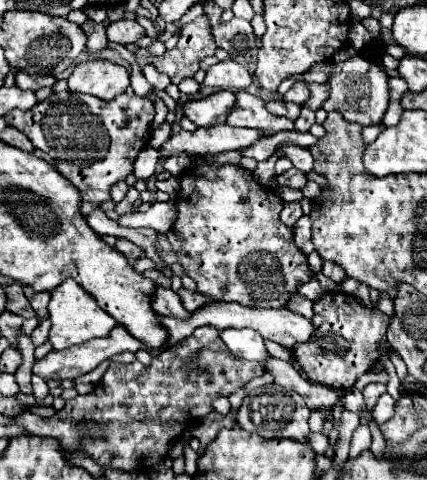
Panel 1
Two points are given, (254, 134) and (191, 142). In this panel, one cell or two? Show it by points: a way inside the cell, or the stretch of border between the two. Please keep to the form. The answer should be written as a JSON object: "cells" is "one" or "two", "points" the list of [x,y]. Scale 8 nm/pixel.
{"cells":"one","points":[[222,142]]}

